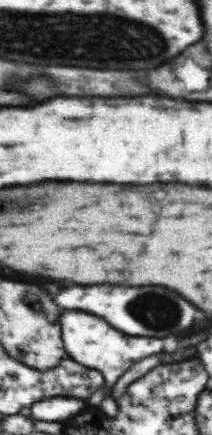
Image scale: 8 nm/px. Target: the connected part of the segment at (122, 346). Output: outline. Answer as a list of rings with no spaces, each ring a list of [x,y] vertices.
[[[66,310],[61,314],[62,340],[65,351],[68,356],[85,366],[86,368],[100,370],[103,374],[104,388],[111,388],[138,360],[154,356],[163,350],[163,339],[138,336],[124,336],[122,332],[114,330],[104,318],[98,318],[94,314],[86,314],[86,312],[74,312],[74,310]]]

